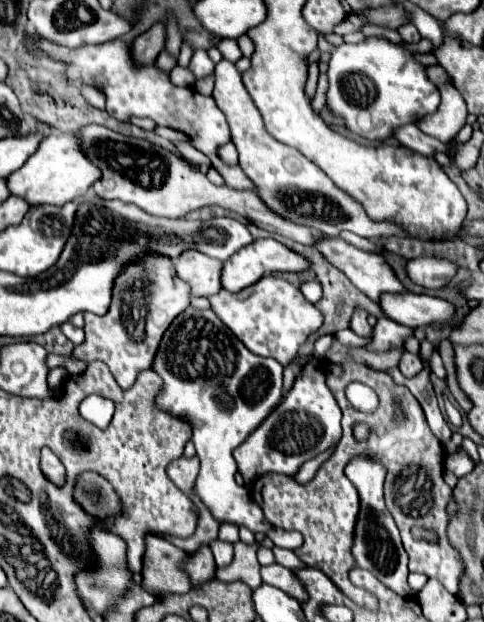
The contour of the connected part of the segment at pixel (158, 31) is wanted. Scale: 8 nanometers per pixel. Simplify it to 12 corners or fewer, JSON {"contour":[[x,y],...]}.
{"contour":[[165,26],[133,40],[133,60],[151,64],[165,48]]}

